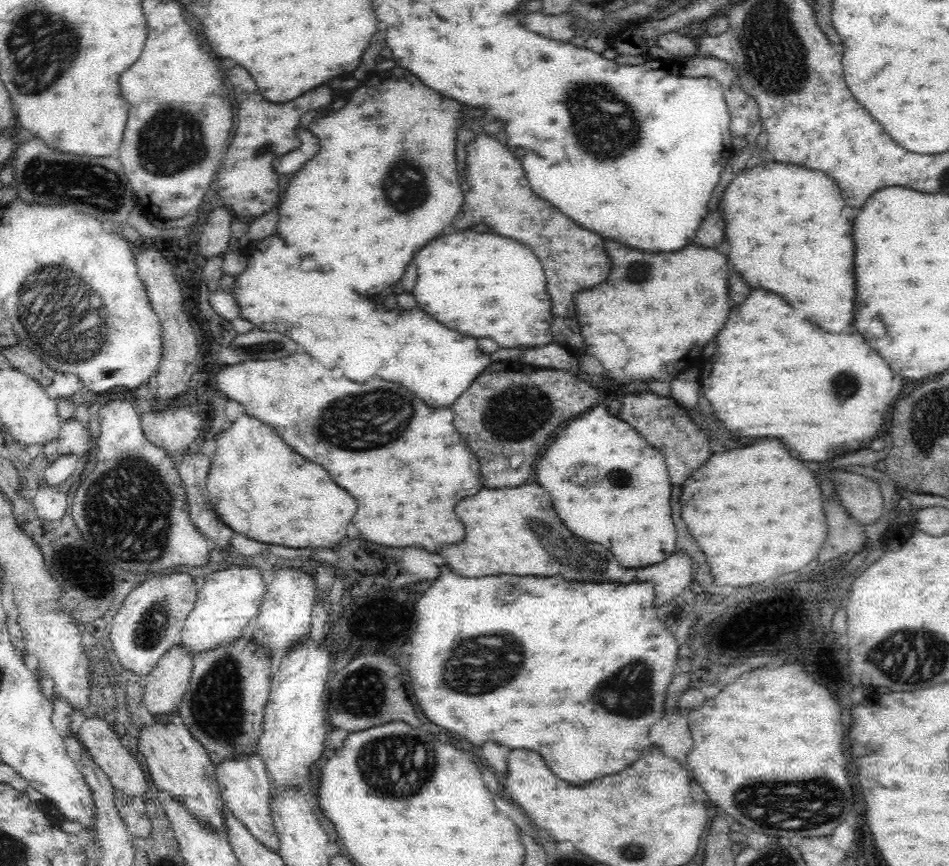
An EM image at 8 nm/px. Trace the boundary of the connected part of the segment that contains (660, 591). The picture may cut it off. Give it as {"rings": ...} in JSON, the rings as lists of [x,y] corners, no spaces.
{"rings":[[[522,484],[516,488],[480,490],[476,496],[462,500],[456,506],[458,518],[466,526],[466,540],[460,546],[442,548],[450,570],[464,578],[480,578],[494,574],[516,574],[516,576],[554,576],[564,574],[568,580],[584,582],[652,582],[655,588],[655,605],[669,603],[675,596],[694,586],[692,560],[686,552],[674,552],[672,558],[656,566],[646,568],[624,568],[602,546],[604,542],[588,542],[560,522],[552,510],[550,494],[540,484]]]}

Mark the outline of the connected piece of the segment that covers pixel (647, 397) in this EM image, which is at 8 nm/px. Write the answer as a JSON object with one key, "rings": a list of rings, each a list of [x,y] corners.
{"rings":[[[650,392],[640,394],[640,396],[626,396],[622,400],[622,410],[618,418],[624,418],[624,422],[628,422],[632,428],[644,434],[648,444],[656,446],[664,454],[672,486],[682,484],[686,478],[690,478],[692,472],[702,468],[712,454],[710,442],[704,430],[700,430],[700,427],[684,414],[682,407],[672,398],[668,400],[658,394],[650,394]]]}

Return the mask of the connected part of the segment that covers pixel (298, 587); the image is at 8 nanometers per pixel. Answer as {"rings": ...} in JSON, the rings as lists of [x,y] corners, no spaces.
{"rings":[[[278,568],[271,573],[272,580],[267,585],[262,604],[257,612],[258,620],[255,624],[253,638],[260,646],[267,648],[267,653],[272,658],[272,670],[276,671],[284,650],[290,650],[292,646],[296,646],[296,642],[300,638],[306,638],[310,632],[310,618],[317,596],[317,588],[314,576],[310,576],[299,568]]]}

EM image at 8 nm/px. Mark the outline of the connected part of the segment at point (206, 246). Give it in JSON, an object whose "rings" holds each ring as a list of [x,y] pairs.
{"rings":[[[224,204],[214,208],[204,221],[202,235],[199,241],[199,250],[204,261],[208,256],[218,258],[223,255],[228,246],[228,238],[231,238],[230,231],[233,226],[232,210]]]}

